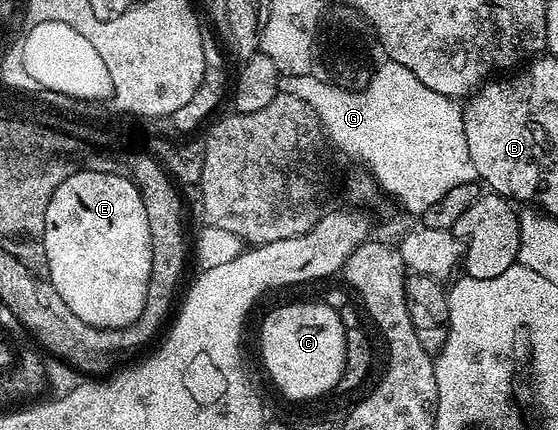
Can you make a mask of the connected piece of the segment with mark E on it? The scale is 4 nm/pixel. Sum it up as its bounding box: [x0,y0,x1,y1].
[42,169,151,330]

